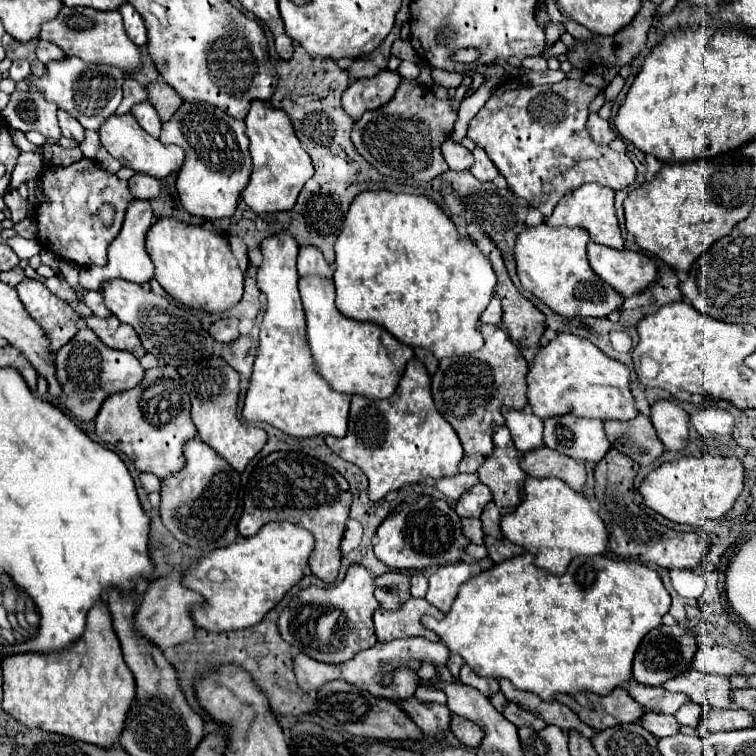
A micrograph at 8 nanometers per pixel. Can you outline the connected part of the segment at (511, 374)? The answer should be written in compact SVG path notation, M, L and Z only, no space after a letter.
M481 325L479 329L485 339L483 349L469 357L441 359L437 373L431 377L431 393L439 413L451 423L461 439L465 455L479 453L489 457L493 453L491 433L497 425L505 425L501 407L509 405L513 409L523 409L527 405L529 365L503 327Z

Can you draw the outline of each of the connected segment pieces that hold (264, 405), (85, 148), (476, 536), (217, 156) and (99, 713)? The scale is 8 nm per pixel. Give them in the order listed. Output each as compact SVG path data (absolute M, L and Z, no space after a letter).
M283 233L267 237L261 243L261 251L263 263L257 271L257 285L267 295L267 309L261 323L259 349L245 397L243 419L249 423L269 423L293 437L343 437L347 433L351 397L345 393L337 393L329 385L325 385L325 379L321 379L315 369L305 339L303 305L297 291L299 275L295 269L295 261L299 245L293 237Z
M87 131L85 141L79 145L83 157L89 157L89 159L95 159L99 147L101 147L101 143L99 143L99 135L97 135L97 131Z
M463 519L463 531L467 535L467 539L475 545L483 545L483 525L479 519Z
M183 103L181 109L163 125L159 141L181 145L185 151L185 163L177 175L181 205L191 215L203 219L231 217L253 171L245 123L207 103Z
M105 603L89 611L85 635L77 641L77 647L61 651L61 655L9 655L3 659L1 669L5 679L3 711L7 715L17 719L25 727L37 727L49 733L67 735L77 741L101 745L107 749L119 739L127 721L129 707L135 699L135 679L121 657L119 639L111 627L111 617Z

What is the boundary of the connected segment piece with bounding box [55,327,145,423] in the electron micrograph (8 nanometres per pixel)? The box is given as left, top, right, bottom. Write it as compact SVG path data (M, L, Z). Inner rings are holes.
M81 327L79 333L65 347L61 347L61 351L55 353L55 375L63 389L59 403L69 411L73 419L79 423L89 423L95 419L107 397L137 387L145 377L145 369L133 353L109 349L105 343L93 337L87 327Z

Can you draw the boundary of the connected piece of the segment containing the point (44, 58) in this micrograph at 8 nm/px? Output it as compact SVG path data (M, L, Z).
M39 41L39 45L37 45L37 57L39 57L39 61L41 63L51 63L51 61L61 61L61 59L65 59L65 53L55 45L55 43L51 43L51 41Z

